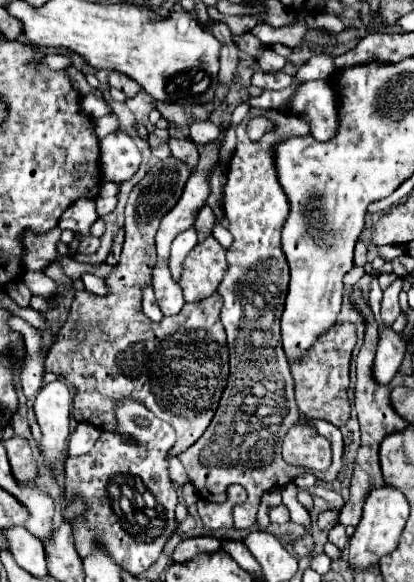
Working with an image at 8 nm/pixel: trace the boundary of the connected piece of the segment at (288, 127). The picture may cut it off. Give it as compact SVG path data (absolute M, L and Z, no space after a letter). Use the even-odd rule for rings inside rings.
M250 108L236 128L236 152L226 174L228 182L224 186L222 208L230 220L234 244L228 250L228 272L218 286L218 294L224 298L220 320L228 334L230 376L208 430L194 446L182 452L178 460L184 464L202 500L226 502L226 488L230 484L240 484L246 490L246 502L234 506L234 528L238 530L256 524L264 492L282 488L304 472L300 466L286 464L280 454L284 434L300 420L300 414L294 402L294 380L280 340L280 316L290 282L290 268L282 252L280 232L290 214L290 202L274 172L274 144L308 134L310 124L300 116ZM254 116L266 116L276 124L276 130L264 134L260 142L252 142L246 134L246 124Z

